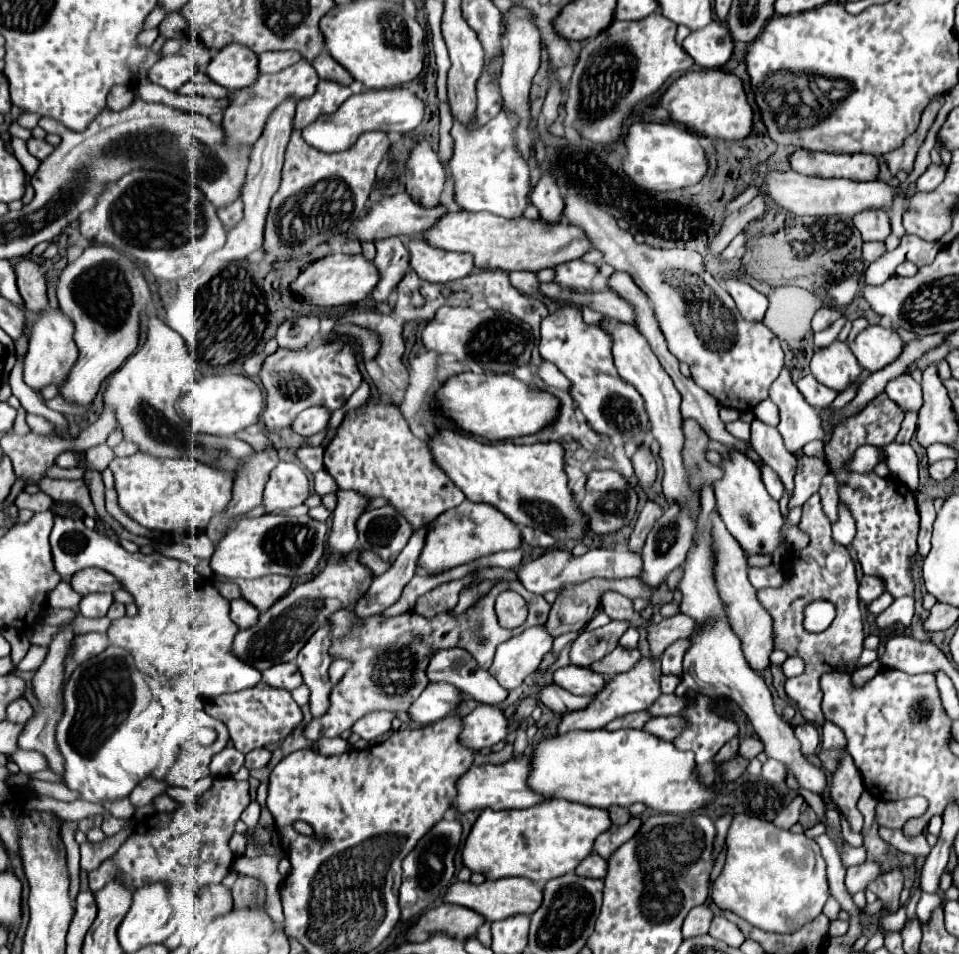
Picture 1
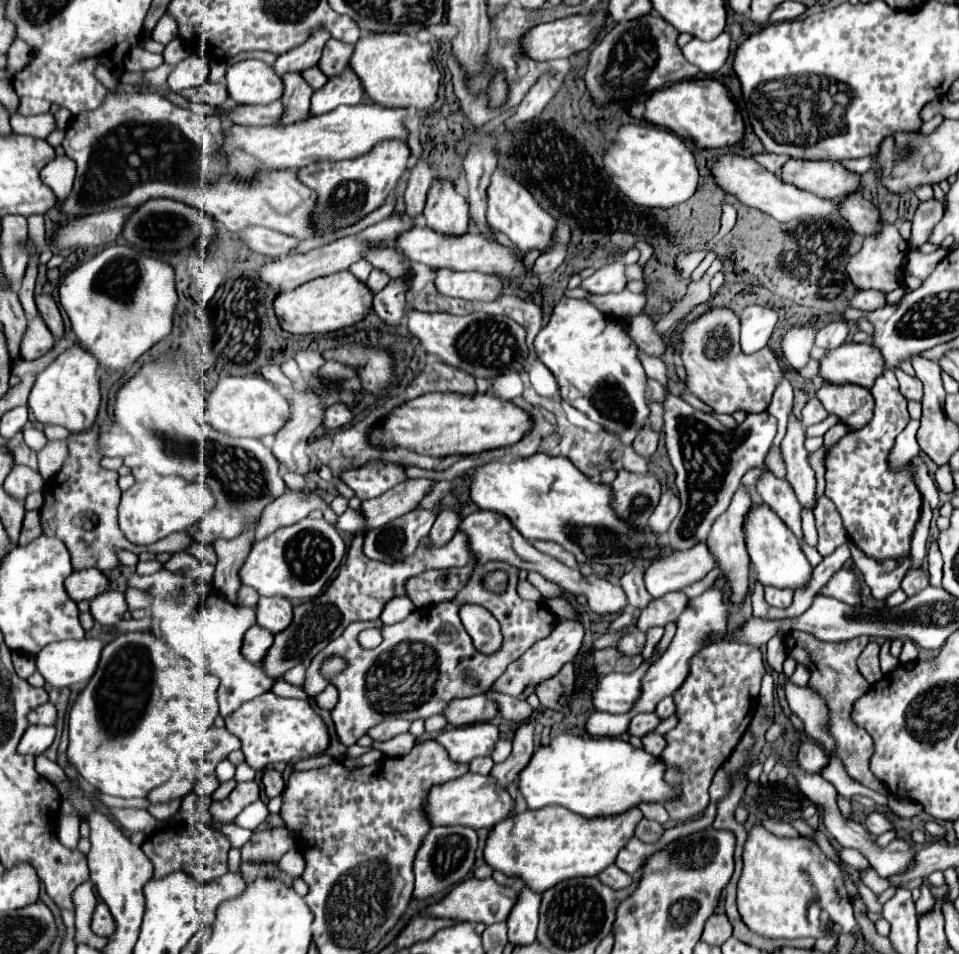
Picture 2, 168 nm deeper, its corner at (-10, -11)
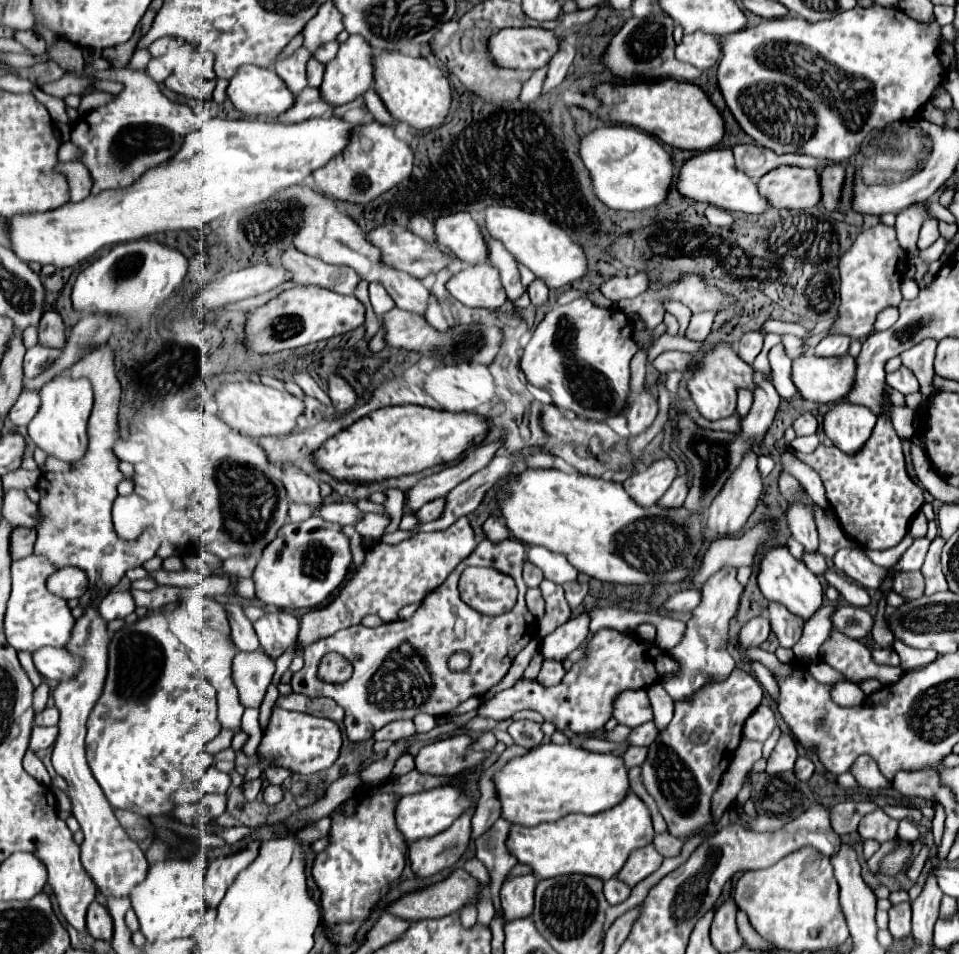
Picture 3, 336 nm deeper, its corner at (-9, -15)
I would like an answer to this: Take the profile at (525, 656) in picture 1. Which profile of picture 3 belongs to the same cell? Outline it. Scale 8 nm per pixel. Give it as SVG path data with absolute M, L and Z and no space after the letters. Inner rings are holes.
M584 611L578 617L572 617L570 621L566 621L564 625L556 627L550 635L546 635L542 639L542 645L540 645L542 657L562 663L586 639L588 623L590 623L590 619Z

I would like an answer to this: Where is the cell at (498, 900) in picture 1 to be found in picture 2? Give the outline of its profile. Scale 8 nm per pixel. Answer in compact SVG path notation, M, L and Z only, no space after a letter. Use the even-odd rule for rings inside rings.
M465 879L457 883L439 903L433 903L423 909L423 913L431 917L441 917L441 919L453 919L453 921L471 921L471 923L499 923L505 921L509 911L513 909L517 901L517 891L513 887L503 887L495 883L495 879Z

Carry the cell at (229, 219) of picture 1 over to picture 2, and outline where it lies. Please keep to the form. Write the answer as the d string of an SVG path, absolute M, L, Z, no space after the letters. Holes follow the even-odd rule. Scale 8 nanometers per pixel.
M247 227L241 233L241 237L251 251L273 257L273 259L279 255L285 255L297 247L297 239L271 231L271 229L265 229L265 227Z

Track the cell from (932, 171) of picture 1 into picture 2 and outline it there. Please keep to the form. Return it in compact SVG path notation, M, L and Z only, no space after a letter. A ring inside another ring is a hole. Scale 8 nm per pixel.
M937 199L931 201L923 201L917 207L917 213L913 217L913 229L911 229L911 245L923 245L929 241L929 235L933 231L933 227L941 221L943 217L943 207Z

